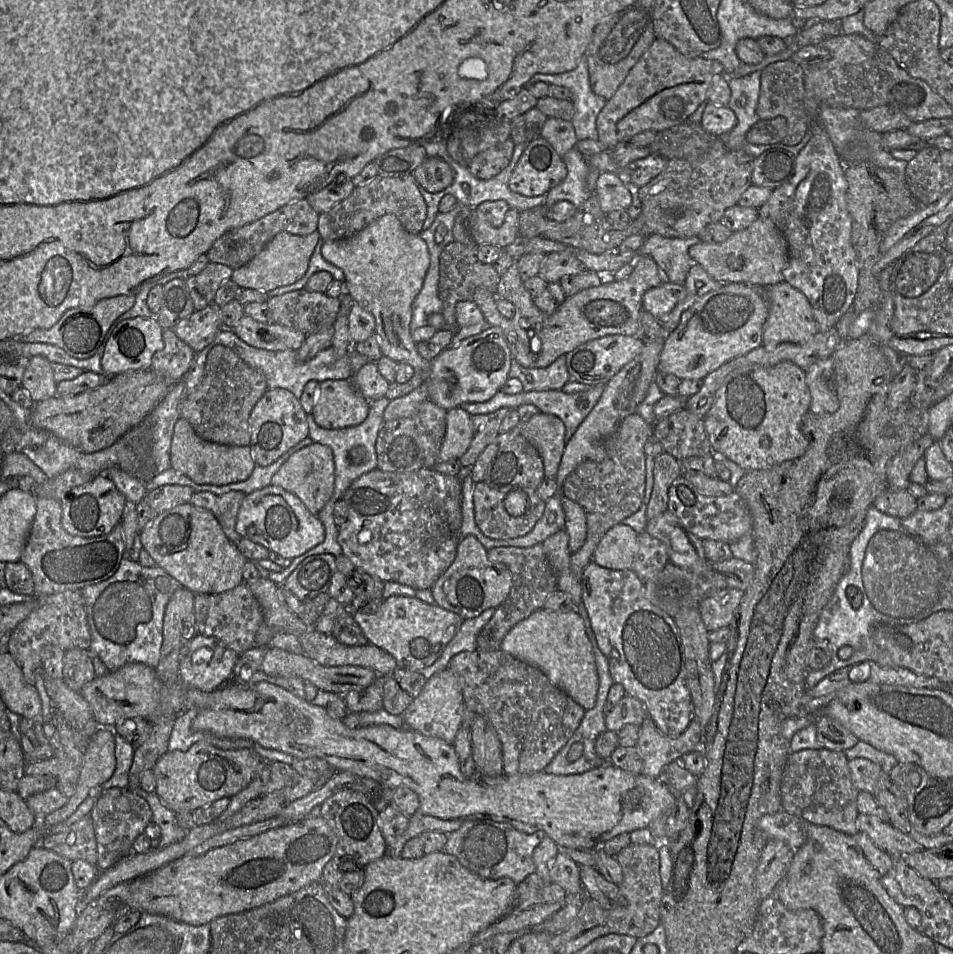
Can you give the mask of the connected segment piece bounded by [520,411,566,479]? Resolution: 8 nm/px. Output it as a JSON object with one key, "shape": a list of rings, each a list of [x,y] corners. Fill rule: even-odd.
{"shape":[[[538,412],[525,423],[520,436],[538,451],[544,464],[546,479],[555,479],[566,447],[566,427],[553,414]]]}

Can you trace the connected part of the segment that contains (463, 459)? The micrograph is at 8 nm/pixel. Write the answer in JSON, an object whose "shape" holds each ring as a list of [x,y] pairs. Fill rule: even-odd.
{"shape":[[[511,409],[472,415],[474,436],[468,450],[458,459],[461,467],[472,467],[484,449],[500,434],[501,424]]]}

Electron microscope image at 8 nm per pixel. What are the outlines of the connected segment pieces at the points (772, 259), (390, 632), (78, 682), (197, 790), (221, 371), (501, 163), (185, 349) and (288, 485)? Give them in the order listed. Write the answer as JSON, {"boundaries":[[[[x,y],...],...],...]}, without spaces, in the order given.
{"boundaries":[[[[758,217],[747,228],[732,232],[725,241],[699,242],[689,248],[688,254],[716,281],[768,287],[784,282],[783,270],[788,262],[788,245],[784,235],[770,219]]],[[[390,596],[382,601],[373,614],[353,611],[369,643],[385,650],[396,660],[397,666],[409,671],[420,671],[432,665],[455,636],[464,619],[437,604],[428,604],[417,597]]],[[[79,648],[66,651],[63,663],[63,681],[74,691],[80,692],[86,683],[97,677],[89,651]]],[[[206,741],[194,743],[188,750],[166,751],[153,767],[156,778],[156,794],[174,812],[192,811],[223,797],[232,797],[256,777],[264,761],[253,748],[222,749]]],[[[217,345],[208,354],[204,374],[195,391],[179,405],[180,417],[185,418],[204,440],[226,446],[250,446],[250,416],[256,403],[268,390],[265,376],[248,365],[229,347]]],[[[511,138],[477,154],[468,169],[473,176],[481,180],[491,179],[499,174],[510,162],[515,144]]],[[[165,329],[163,340],[164,347],[153,355],[151,368],[170,383],[176,383],[191,369],[196,352],[177,336],[174,329]]],[[[312,443],[292,454],[272,477],[271,484],[296,495],[308,511],[317,515],[331,498],[335,484],[335,462],[332,449],[324,444]]]]}

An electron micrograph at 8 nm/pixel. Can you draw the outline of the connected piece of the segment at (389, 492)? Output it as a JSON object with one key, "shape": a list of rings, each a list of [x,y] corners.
{"shape":[[[375,468],[354,480],[343,498],[348,504],[348,518],[339,527],[338,542],[343,554],[356,569],[362,569],[383,582],[396,582],[415,590],[431,589],[453,562],[461,539],[461,481],[433,468],[394,473]]]}

